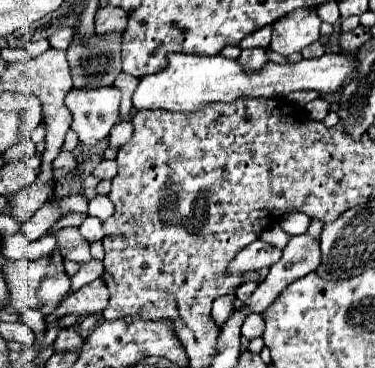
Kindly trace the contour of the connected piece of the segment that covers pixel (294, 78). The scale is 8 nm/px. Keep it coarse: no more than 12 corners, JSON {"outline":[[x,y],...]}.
{"outline":[[170,53],[136,111],[338,91],[356,57],[324,53],[248,73],[222,55]]}

